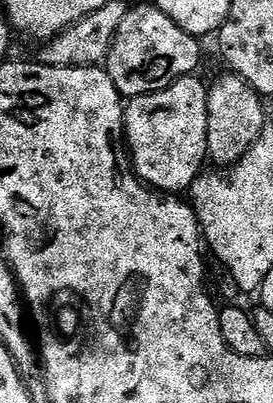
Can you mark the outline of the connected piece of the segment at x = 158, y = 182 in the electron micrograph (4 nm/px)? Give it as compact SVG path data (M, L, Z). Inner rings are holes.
M194 74L176 80L158 92L146 96L135 96L128 101L125 110L125 134L128 151L133 161L133 171L143 183L166 194L185 194L202 175L201 167L207 164L209 155L209 134L207 118L209 117L209 88Z

